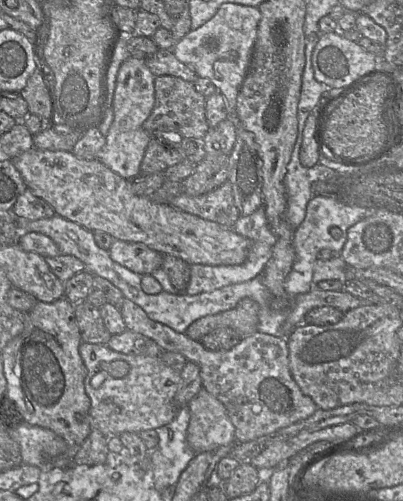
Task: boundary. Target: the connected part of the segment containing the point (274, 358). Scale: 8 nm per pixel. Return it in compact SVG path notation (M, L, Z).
M124 297L119 308L126 328L153 340L164 351L182 354L197 364L203 388L226 408L235 428L236 443L246 443L311 416L319 407L302 392L289 368L286 337L257 331L228 351L210 351L201 341L151 320L141 307Z

